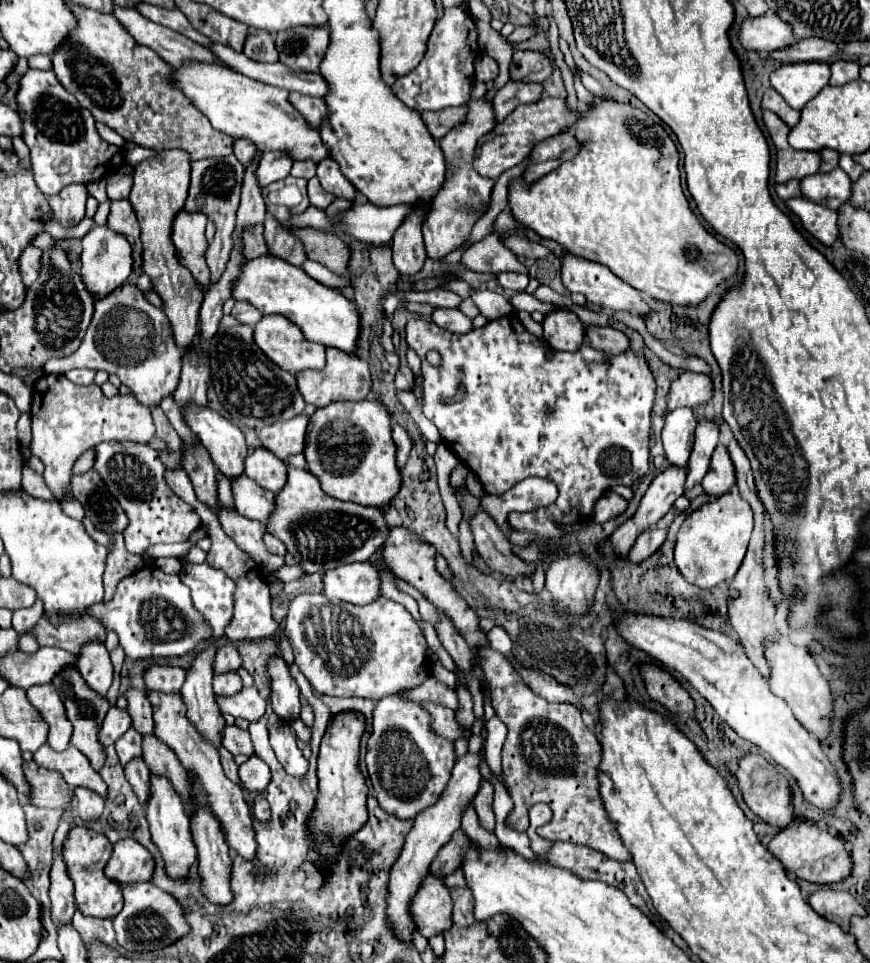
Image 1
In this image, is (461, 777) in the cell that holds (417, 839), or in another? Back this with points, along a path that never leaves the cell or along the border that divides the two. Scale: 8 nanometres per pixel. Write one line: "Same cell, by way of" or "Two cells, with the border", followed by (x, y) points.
Same cell, by way of (447, 811)

